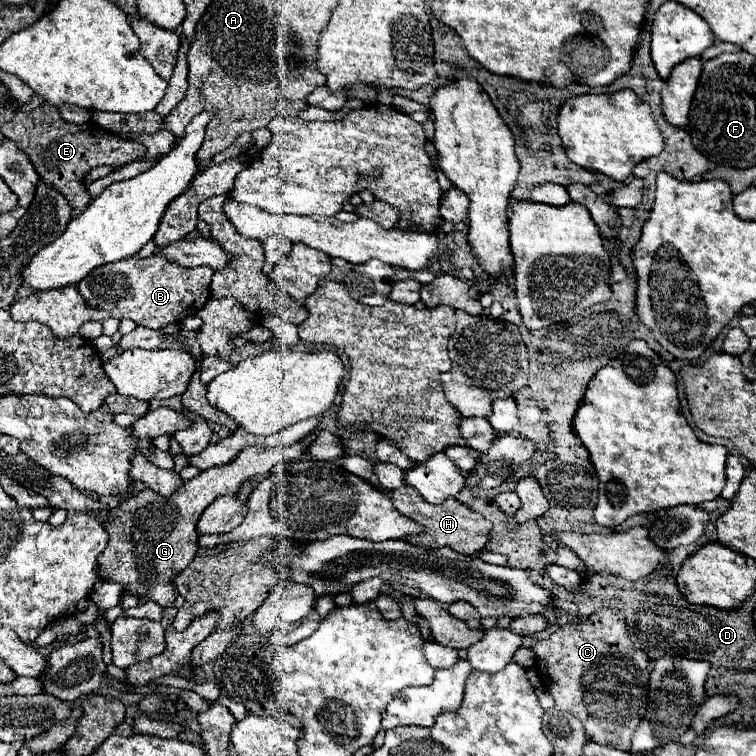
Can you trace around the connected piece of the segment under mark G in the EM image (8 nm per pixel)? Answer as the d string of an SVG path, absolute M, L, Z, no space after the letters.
M301 440L301 444L293 444L289 448L245 448L227 466L203 470L197 478L183 482L183 486L179 486L171 496L159 496L153 490L143 490L111 508L111 518L103 522L103 528L109 534L109 544L97 556L99 578L105 582L125 584L121 596L129 592L141 600L157 602L163 608L173 606L177 598L173 576L177 576L181 568L193 560L193 554L199 548L195 524L201 512L219 496L237 494L245 480L269 472L275 464L303 458L305 444L309 444L309 440Z

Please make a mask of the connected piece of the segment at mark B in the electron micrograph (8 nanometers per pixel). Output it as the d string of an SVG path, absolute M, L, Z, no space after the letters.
M153 254L149 258L133 256L133 260L121 260L121 264L105 264L85 276L77 288L89 308L107 310L117 320L129 318L139 326L159 330L171 322L181 322L189 314L197 314L207 304L211 298L211 276L213 268L209 266L181 268L161 254Z

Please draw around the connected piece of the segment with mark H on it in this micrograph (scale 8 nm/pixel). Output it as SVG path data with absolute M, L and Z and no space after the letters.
M401 486L401 488L397 488L397 492L391 492L391 500L395 500L395 508L403 516L407 516L407 518L411 518L415 522L421 522L425 526L425 534L409 536L411 544L421 546L421 548L449 546L455 552L469 554L469 556L479 554L479 552L485 550L493 524L489 520L485 520L481 514L477 514L477 512L469 510L467 506L463 506L461 502L457 502L455 498L449 498L443 504L433 506L433 504L425 502L425 498L417 490L413 490L411 486Z

